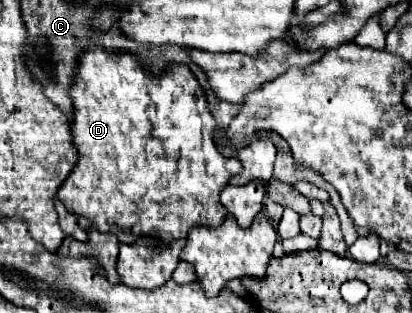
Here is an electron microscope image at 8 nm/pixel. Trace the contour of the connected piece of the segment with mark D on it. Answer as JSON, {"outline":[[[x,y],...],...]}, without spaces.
{"outline":[[[87,46],[75,66],[75,76],[73,76],[73,84],[69,88],[69,96],[73,102],[73,120],[71,120],[71,136],[73,136],[73,146],[77,148],[77,164],[75,168],[69,172],[67,180],[59,186],[57,190],[57,198],[65,204],[67,212],[75,214],[79,218],[79,224],[87,230],[87,228],[97,228],[99,232],[105,234],[113,234],[117,236],[119,242],[131,244],[135,238],[139,236],[157,236],[161,238],[163,244],[171,244],[179,238],[185,238],[191,226],[203,224],[203,226],[219,226],[225,216],[227,210],[221,206],[219,202],[219,192],[221,188],[225,188],[231,180],[231,176],[241,172],[241,162],[236,157],[225,157],[213,144],[213,132],[215,132],[215,118],[209,112],[207,100],[205,100],[205,90],[201,88],[199,80],[195,78],[195,74],[189,70],[187,64],[177,64],[173,62],[165,72],[161,74],[153,74],[147,72],[143,62],[127,52],[109,52],[103,46]]]}

